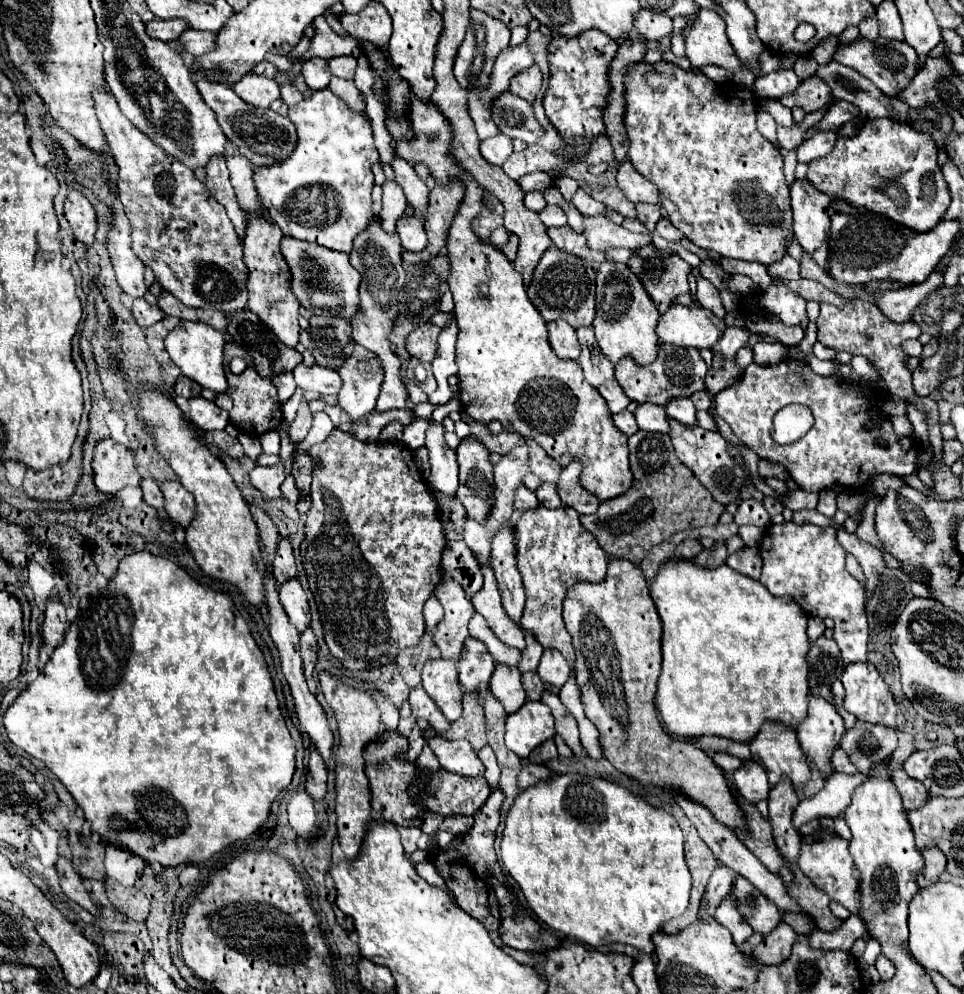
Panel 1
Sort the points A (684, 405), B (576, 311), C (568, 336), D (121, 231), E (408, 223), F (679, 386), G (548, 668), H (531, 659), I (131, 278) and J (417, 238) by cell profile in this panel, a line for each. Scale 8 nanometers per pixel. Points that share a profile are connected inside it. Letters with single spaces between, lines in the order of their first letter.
A
B
C
D I
E J
F
G
H

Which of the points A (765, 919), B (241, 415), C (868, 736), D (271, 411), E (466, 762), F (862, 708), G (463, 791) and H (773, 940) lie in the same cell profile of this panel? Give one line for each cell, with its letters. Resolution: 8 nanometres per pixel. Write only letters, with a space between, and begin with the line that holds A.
A
B D
C
E
F
G
H

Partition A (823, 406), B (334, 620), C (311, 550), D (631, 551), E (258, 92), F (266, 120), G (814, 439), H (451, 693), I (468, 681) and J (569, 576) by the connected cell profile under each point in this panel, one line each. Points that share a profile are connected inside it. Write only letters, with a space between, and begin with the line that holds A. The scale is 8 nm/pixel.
A G
B C
D
E
F
H
I
J

